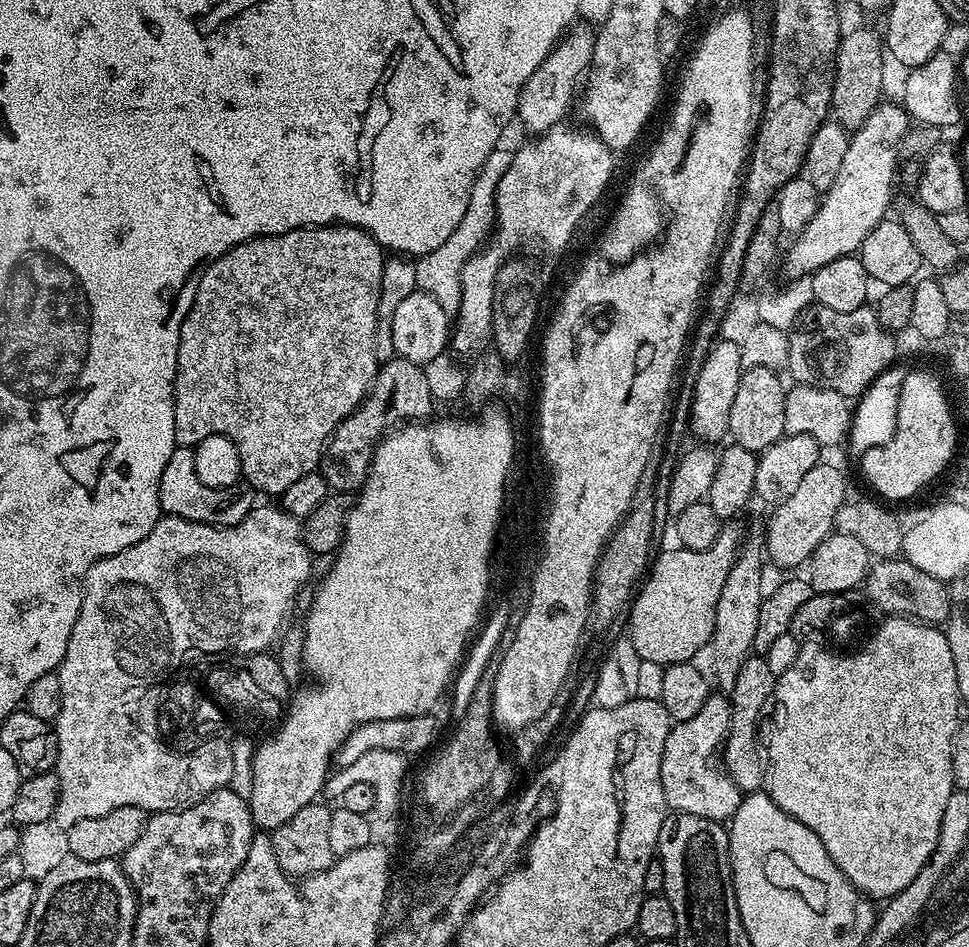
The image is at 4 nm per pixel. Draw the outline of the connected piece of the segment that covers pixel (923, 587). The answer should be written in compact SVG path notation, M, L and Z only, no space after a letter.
M880 558L869 567L868 576L862 585L873 609L881 608L888 616L907 616L922 624L940 626L950 614L948 584L938 578L930 578L918 570L909 560L903 558Z

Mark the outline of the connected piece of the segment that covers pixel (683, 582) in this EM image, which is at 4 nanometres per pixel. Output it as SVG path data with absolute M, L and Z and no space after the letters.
M724 522L720 526L720 536L706 550L690 550L673 546L668 548L656 561L653 559L652 572L647 573L646 579L639 585L627 613L626 636L632 639L632 648L637 657L646 662L658 662L662 665L687 664L700 651L707 649L714 634L714 614L718 610L718 597L722 594L722 586L730 575L736 557L745 539L745 529L739 528L739 523Z

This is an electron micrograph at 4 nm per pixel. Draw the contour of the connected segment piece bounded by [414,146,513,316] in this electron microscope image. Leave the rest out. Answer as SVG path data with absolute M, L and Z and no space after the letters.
M498 146L491 152L475 176L470 202L467 203L466 214L459 223L458 229L454 230L454 233L450 234L450 238L436 250L432 250L430 254L421 256L415 261L417 289L433 296L449 316L460 311L461 274L466 262L485 245L495 227L497 186L506 170L509 169L512 153L511 149L506 150L504 146Z

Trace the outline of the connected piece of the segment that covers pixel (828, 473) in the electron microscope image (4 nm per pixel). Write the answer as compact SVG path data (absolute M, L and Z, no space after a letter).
M819 462L812 470L807 471L798 483L794 494L786 498L786 502L775 505L771 509L772 517L768 520L764 546L766 556L780 568L796 568L807 565L812 559L814 550L824 539L831 536L836 527L838 510L846 503L844 491L848 488L848 480L840 468L832 464Z

